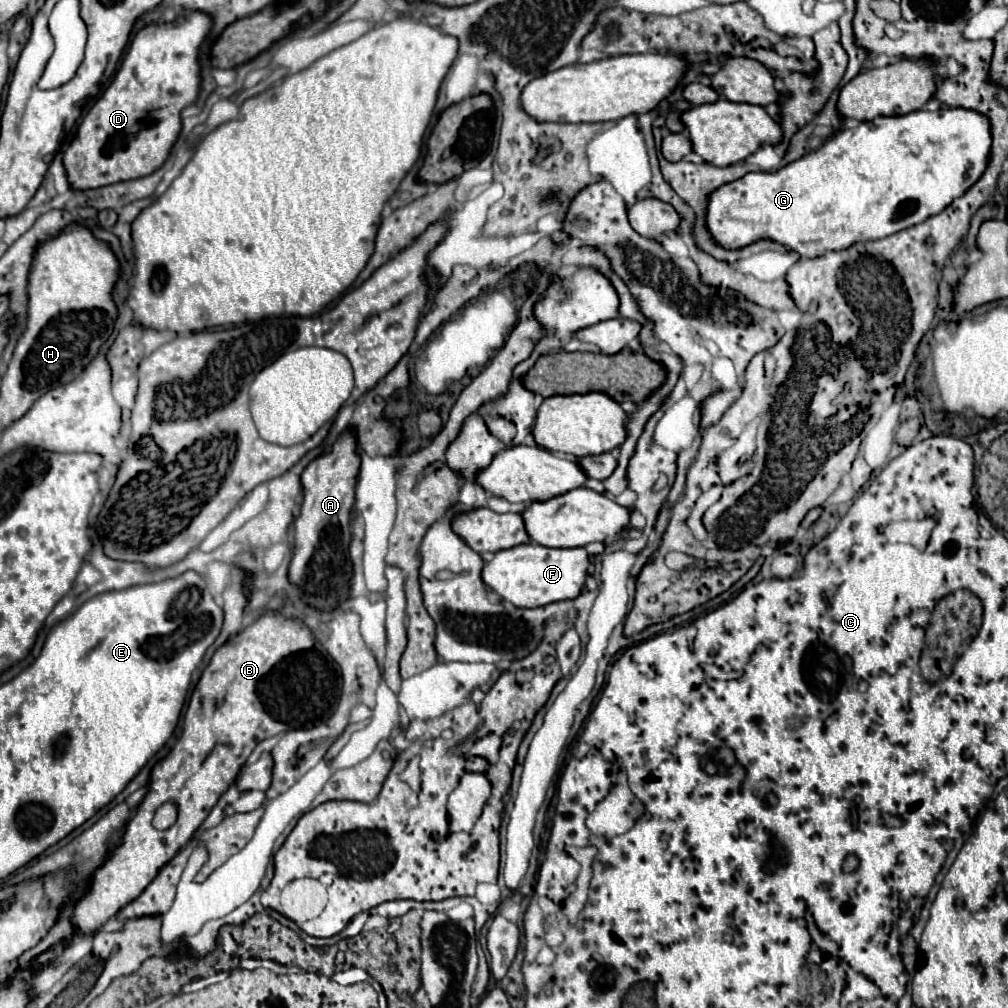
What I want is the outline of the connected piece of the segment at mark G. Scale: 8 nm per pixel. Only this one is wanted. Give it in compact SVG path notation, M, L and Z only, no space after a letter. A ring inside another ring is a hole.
M941 109L937 113L931 111L913 111L907 115L899 115L899 117L877 117L871 123L859 123L853 129L845 129L843 133L837 133L835 137L831 137L829 141L825 141L825 145L821 145L821 149L815 149L813 153L807 153L805 157L777 169L771 173L765 171L757 171L757 173L747 173L745 177L731 181L729 185L721 185L721 189L715 189L713 193L709 193L707 197L707 215L705 215L705 227L709 229L711 237L715 239L717 245L721 245L723 249L743 249L751 243L757 241L773 241L779 243L783 247L787 247L789 251L797 253L799 257L821 257L821 253L827 251L841 251L847 249L855 243L861 241L871 241L871 239L883 239L889 237L901 229L907 229L911 225L917 225L921 221L925 221L931 215L941 213L953 199L957 199L959 195L963 195L985 171L987 167L987 159L989 159L989 149L991 149L991 133L989 133L989 121L987 117L983 117L981 113L969 111L969 109Z

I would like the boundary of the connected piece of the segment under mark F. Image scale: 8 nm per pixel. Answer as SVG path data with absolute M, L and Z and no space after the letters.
M521 543L501 549L485 563L481 577L485 585L495 591L503 601L515 607L543 607L563 599L575 599L581 593L587 577L589 555L585 549L549 549L537 543Z

